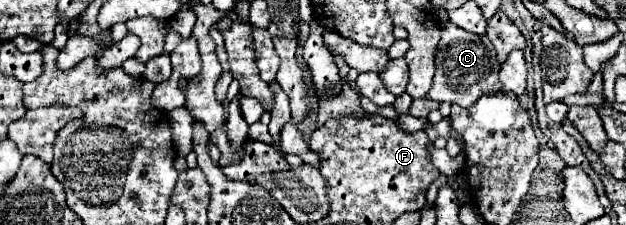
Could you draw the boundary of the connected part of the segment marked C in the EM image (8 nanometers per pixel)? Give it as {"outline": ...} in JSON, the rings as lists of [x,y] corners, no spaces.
{"outline":[[[445,22],[441,26],[441,40],[437,46],[435,62],[437,62],[437,72],[433,76],[433,86],[429,90],[429,96],[425,96],[429,100],[451,102],[469,108],[483,94],[495,94],[501,90],[501,82],[497,78],[499,64],[493,52],[493,44],[487,36],[477,36],[473,32],[457,28],[451,22]]]}

